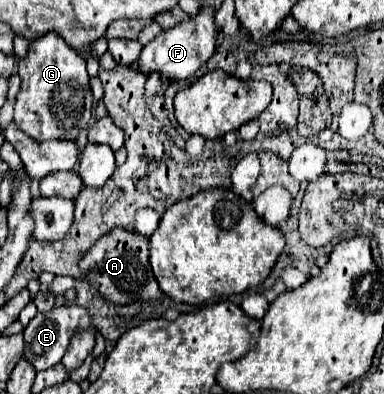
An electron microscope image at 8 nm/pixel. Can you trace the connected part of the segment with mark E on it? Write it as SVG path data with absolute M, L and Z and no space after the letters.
M58 306L46 314L38 314L26 328L24 328L24 358L36 368L36 372L42 372L46 368L52 368L62 362L62 356L70 344L70 338L76 330L84 330L90 326L90 314L88 310L80 306Z

